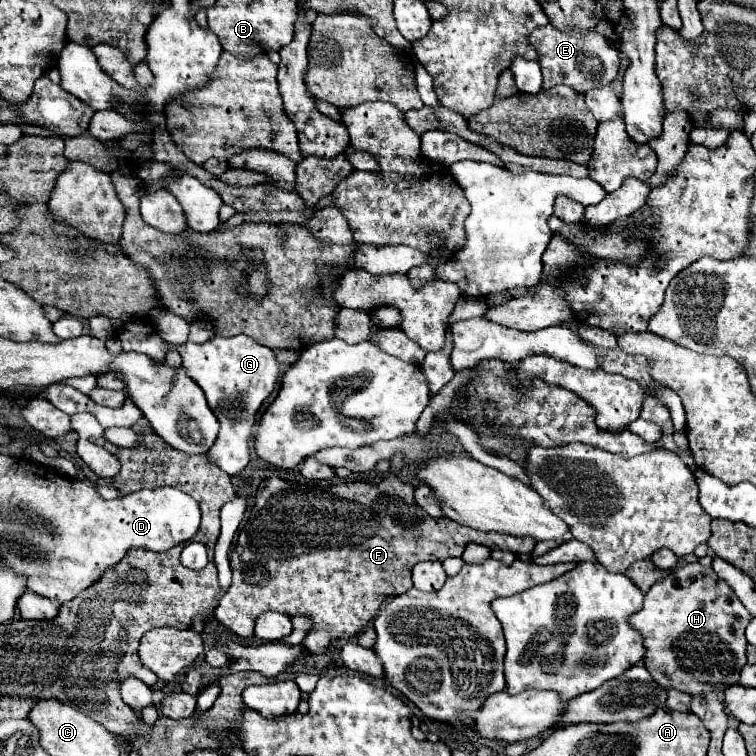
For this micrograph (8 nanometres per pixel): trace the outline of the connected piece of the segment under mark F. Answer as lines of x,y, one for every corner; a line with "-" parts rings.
396,455
396,459
392,459
392,465
390,465
390,471
386,477
372,477
368,481
354,481
354,483
332,483
328,487
318,487
314,483
300,483
300,481
286,481
286,479
280,479
280,477
270,477
270,479
264,479
258,487
258,495
256,495
256,503
250,511
250,517
246,521
246,525
242,527
238,539
236,539
236,545
232,549
232,555
230,555
230,567
232,567
232,585
230,589
222,595
222,605
216,607
214,611
214,617
226,627
230,629
234,635
238,637
254,637
254,621
260,613
264,611
278,611
278,613
286,613
286,615
308,615
312,617
314,621
314,629
308,633
308,637
304,639
304,645
310,653
322,653
332,639
352,639
354,635
360,633
362,627
368,625
370,619
376,617
378,613
378,607
382,605
382,601
386,597
392,597
392,595
398,595
398,593
404,593
408,589
412,589
412,579
410,579
410,569
412,565
420,563
420,561
444,561
446,557
462,557
464,549
468,543
480,543
480,545
486,545
486,547
500,547
500,549
508,549
512,553
532,553
534,545
530,539
516,539
512,535
496,535
496,533
482,533
482,531
472,531
470,527
464,527
464,525
458,525
454,523
452,519
448,517
440,517
440,519
434,519
430,515
426,515
422,511
422,507
414,501
414,487
410,483
404,483
396,473
404,469
404,461

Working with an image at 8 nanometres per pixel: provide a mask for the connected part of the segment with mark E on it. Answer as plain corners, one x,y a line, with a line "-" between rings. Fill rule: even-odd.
552,23
544,27
536,27
528,41
538,49
540,53
540,67
544,85
542,89
550,89
556,85
568,85
578,93
586,93
588,89
602,87
604,83
612,83
616,79
620,57
614,43
604,39
602,35
596,35
588,29
558,29

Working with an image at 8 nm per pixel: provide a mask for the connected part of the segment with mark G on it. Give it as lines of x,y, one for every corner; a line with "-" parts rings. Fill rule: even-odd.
248,335
228,339
214,337
202,345
192,345
186,341
176,349
182,355
188,375
202,387
208,405
212,407
212,413
220,421
218,439
210,447
208,455
212,459
216,457
216,463
220,469
224,469
224,473
236,477
250,463
252,427
256,423
256,413
268,399
268,395
274,391
282,367
276,355
268,351
268,347
256,343

